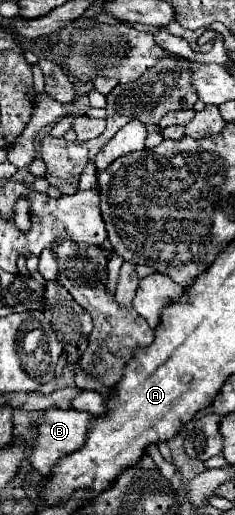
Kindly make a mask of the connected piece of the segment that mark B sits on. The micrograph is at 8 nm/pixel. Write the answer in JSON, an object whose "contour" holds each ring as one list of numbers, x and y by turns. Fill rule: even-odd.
{"contour":[[48,409,36,423,38,423,38,437,36,437,36,447,32,451,32,467,36,471,40,471,44,477,50,477,52,467,58,463,58,459,62,459,64,455,70,455,78,449,84,447,86,437,88,437,88,425,94,421,96,417,92,413,86,411,64,411,64,409]]}

